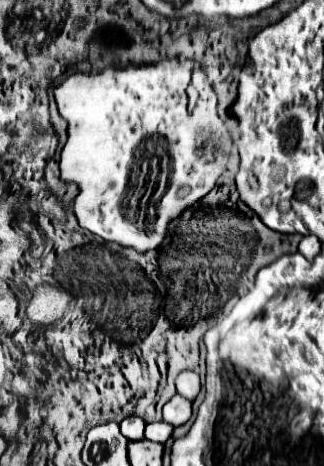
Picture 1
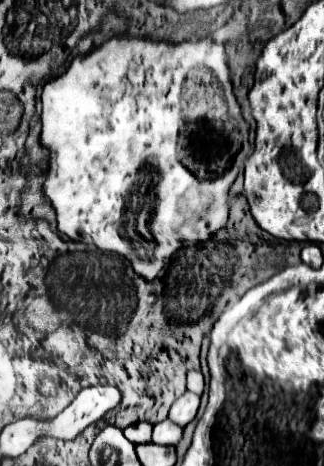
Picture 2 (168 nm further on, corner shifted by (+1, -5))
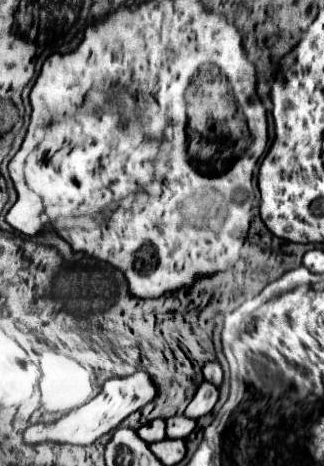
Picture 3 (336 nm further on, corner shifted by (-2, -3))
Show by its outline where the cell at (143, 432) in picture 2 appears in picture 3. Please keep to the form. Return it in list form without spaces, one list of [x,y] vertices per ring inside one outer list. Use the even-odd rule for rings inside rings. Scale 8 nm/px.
[[[153,419],[151,423],[139,427],[135,433],[137,433],[145,443],[163,441],[163,439],[165,439],[165,421],[163,421],[163,419]]]

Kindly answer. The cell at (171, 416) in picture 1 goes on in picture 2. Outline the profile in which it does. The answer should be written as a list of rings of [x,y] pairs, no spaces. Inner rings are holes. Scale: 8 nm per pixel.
[[[186,391],[170,409],[170,419],[178,423],[180,427],[186,427],[198,413],[200,407],[200,395]]]

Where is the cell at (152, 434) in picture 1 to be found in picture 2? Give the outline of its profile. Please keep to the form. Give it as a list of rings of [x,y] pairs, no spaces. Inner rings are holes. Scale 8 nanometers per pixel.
[[[164,419],[164,421],[154,425],[152,443],[156,443],[156,445],[178,445],[180,439],[182,439],[182,427],[176,425],[174,421]]]

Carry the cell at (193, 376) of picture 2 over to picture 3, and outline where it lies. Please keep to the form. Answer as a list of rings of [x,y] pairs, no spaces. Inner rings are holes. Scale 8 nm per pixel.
[[[211,361],[211,363],[205,363],[203,365],[203,379],[205,381],[211,381],[213,385],[221,385],[223,371],[221,371],[221,367],[219,367],[217,361]]]

